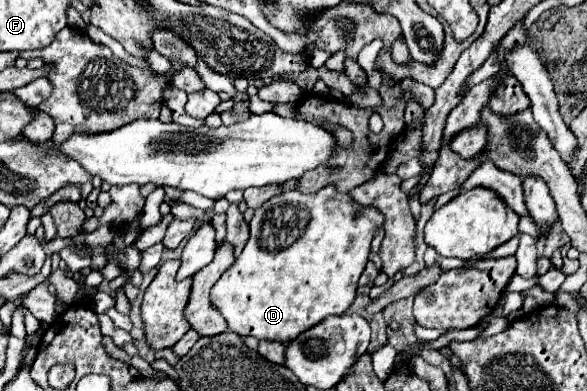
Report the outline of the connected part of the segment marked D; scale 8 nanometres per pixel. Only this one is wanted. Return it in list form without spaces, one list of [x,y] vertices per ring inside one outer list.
[[[324,186],[314,194],[304,194],[300,190],[278,194],[254,212],[250,238],[236,262],[214,284],[210,294],[212,302],[226,318],[230,332],[286,344],[326,316],[340,316],[346,312],[354,302],[358,278],[368,262],[370,242],[380,228],[384,228],[384,214],[380,214],[378,208],[354,204],[352,196],[338,192],[336,186]]]

